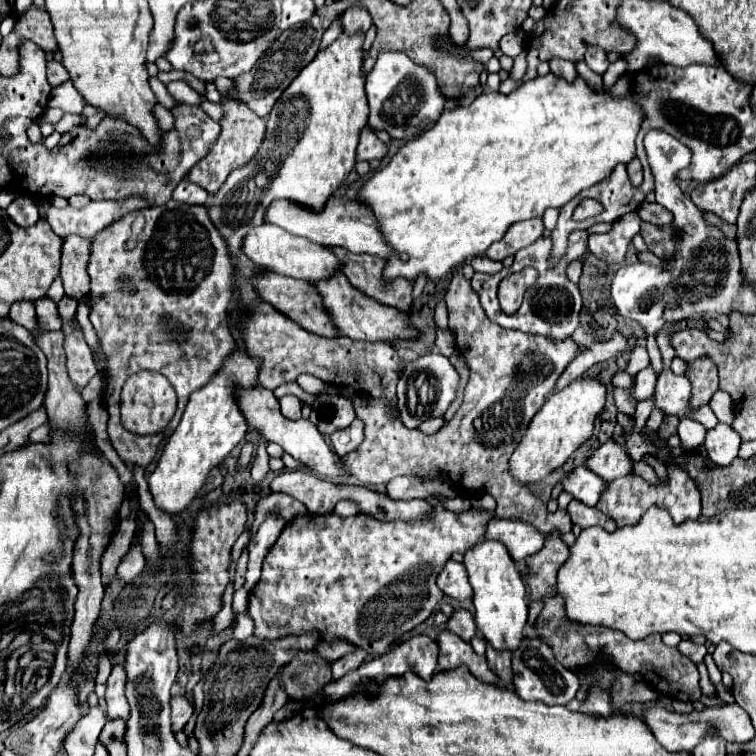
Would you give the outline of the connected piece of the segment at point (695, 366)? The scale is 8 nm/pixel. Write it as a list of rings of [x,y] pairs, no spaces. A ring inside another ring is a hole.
[[[701,356],[687,366],[685,376],[691,382],[689,408],[699,408],[703,404],[709,404],[711,396],[719,390],[717,366],[707,356]]]

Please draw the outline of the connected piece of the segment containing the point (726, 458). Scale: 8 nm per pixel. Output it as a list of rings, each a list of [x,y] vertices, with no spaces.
[[[717,424],[713,430],[707,430],[703,448],[713,464],[729,466],[737,456],[739,444],[741,444],[741,438],[731,426]]]

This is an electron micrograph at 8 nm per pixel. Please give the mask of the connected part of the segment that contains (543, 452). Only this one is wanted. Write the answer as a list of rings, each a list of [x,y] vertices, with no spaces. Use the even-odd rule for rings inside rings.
[[[579,378],[571,382],[565,390],[549,396],[541,410],[533,416],[523,440],[519,442],[517,450],[513,452],[513,458],[509,460],[509,470],[513,470],[513,476],[521,482],[537,482],[563,466],[567,458],[577,448],[587,444],[593,436],[593,424],[597,414],[605,406],[605,394],[607,388],[599,380]]]

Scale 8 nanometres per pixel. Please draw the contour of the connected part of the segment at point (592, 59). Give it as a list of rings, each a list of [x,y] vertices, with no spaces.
[[[589,46],[589,50],[585,52],[585,62],[587,62],[587,66],[593,70],[593,72],[597,72],[597,74],[605,74],[605,70],[607,70],[607,66],[609,66],[609,60],[607,60],[607,52],[605,50],[601,50],[599,46]]]

